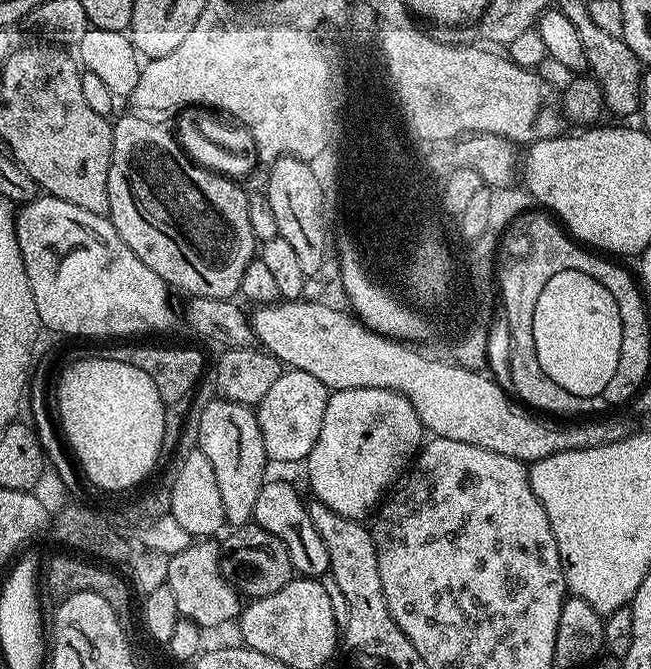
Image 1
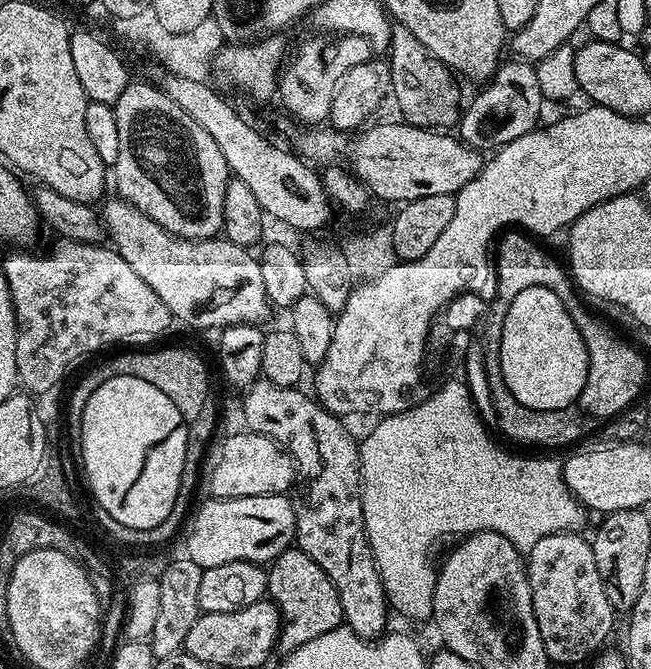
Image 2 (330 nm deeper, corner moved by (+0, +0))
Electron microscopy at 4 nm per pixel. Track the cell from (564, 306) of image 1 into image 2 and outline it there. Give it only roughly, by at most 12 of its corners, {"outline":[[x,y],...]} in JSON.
{"outline":[[554,290],[510,302],[500,365],[530,410],[579,401],[586,342]]}

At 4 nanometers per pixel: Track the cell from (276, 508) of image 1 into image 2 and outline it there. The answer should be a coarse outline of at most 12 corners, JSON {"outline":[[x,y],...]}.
{"outline":[[295,546],[267,569],[291,650],[344,624],[330,578]]}

